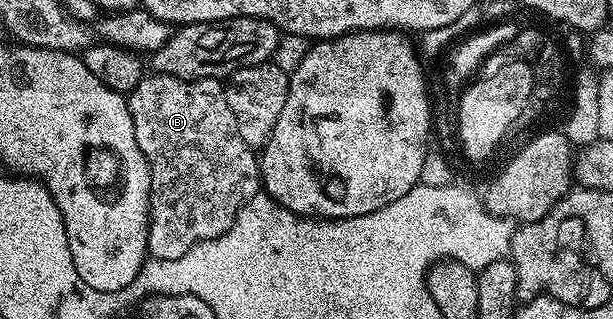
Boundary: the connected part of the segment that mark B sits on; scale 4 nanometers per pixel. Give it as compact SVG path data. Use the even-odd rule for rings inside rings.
M147 73L127 95L127 104L133 117L133 133L137 137L137 145L149 165L151 174L151 223L147 227L148 256L152 259L176 259L181 257L181 253L189 253L189 249L193 249L193 245L197 245L202 239L216 239L218 235L224 235L233 225L239 210L261 191L259 155L256 148L245 145L245 140L241 137L237 117L233 117L233 109L229 109L224 84L217 79L178 79L172 75Z

